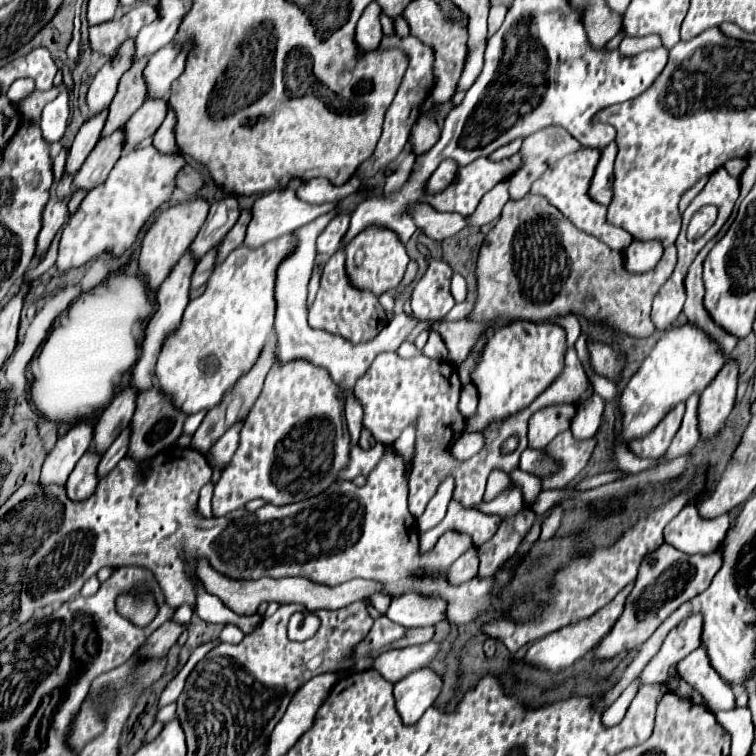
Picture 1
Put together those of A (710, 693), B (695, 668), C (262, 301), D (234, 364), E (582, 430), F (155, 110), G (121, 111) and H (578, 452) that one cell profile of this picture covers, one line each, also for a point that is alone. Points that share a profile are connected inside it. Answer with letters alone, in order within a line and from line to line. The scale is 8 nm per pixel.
A B
C D
E
F
G
H

